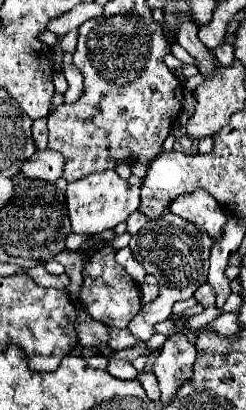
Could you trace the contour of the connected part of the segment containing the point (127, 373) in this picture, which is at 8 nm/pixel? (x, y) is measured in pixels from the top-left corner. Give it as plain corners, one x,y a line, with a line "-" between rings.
126,358
122,360
110,360
108,362
108,372
120,380
132,380
138,376
138,370
134,368
134,364

